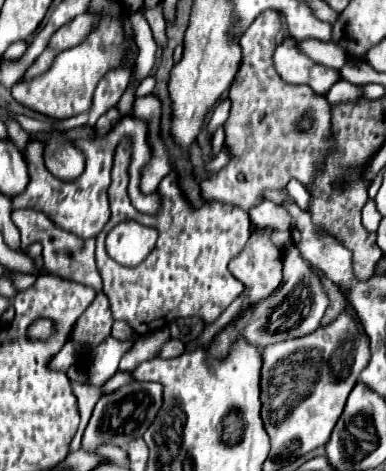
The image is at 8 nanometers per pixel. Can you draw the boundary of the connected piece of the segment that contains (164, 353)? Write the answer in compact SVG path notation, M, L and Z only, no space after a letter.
M168 340L162 344L158 358L174 358L174 356L182 354L182 350L184 350L184 344L180 340Z

